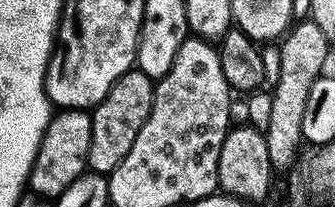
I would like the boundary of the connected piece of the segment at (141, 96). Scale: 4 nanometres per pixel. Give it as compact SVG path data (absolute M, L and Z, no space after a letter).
M131 70L116 78L112 90L108 90L108 94L104 94L101 102L94 105L90 117L92 138L86 155L89 171L109 174L116 166L120 166L124 154L132 150L132 142L136 142L136 134L140 134L140 126L144 126L152 110L154 86L155 81L150 80L148 74Z

